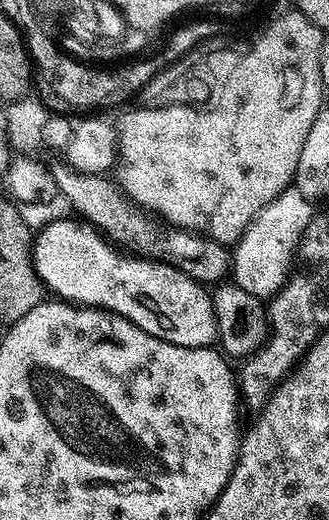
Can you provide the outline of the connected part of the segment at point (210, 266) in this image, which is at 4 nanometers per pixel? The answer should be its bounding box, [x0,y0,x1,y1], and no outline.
[49,162,232,286]

